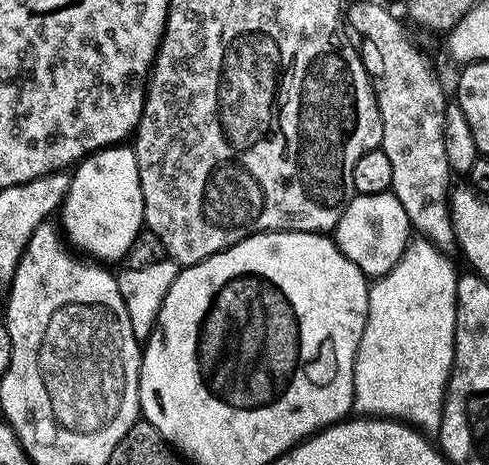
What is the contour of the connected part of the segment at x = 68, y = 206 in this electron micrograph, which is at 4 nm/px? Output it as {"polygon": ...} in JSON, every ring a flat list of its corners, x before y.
{"polygon":[[119,143,108,149,100,149,83,157,73,173,74,177,69,178,70,189,60,206,60,229,65,240,75,250,83,249,78,251,87,258,97,259,102,263,121,262,144,229,140,171,136,167,133,148]]}

